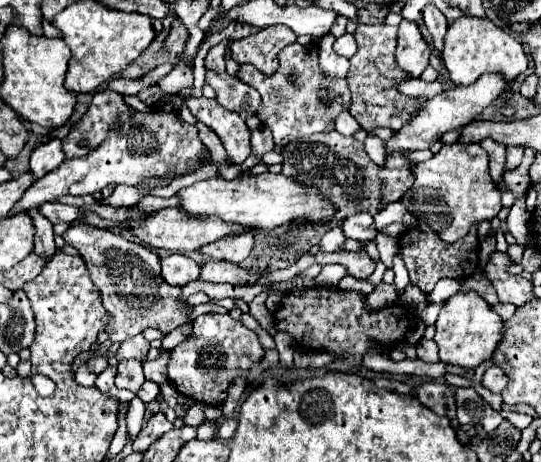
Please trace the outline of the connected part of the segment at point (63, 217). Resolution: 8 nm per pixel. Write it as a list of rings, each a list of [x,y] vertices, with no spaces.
[[[42,204],[40,206],[42,214],[46,214],[46,218],[50,218],[52,224],[58,224],[58,222],[72,222],[80,216],[84,216],[88,210],[84,208],[78,208],[78,206],[64,206],[64,204]]]

